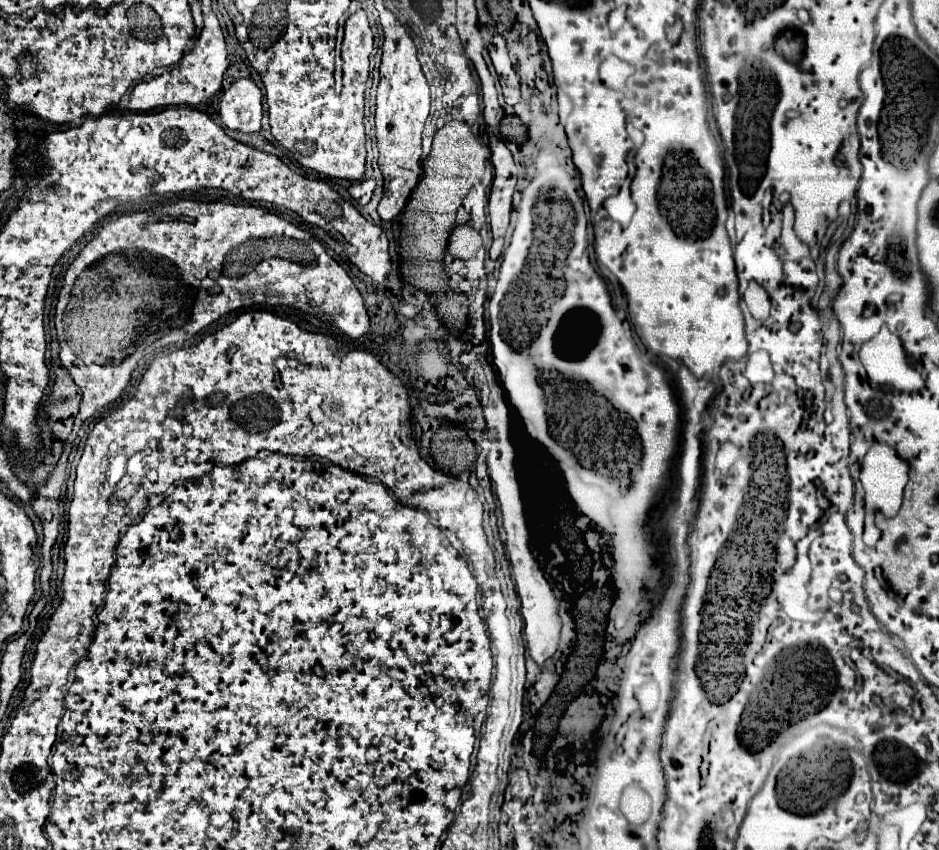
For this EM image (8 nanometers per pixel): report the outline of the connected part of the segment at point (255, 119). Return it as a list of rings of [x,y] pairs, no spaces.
[[[249,78],[237,80],[221,98],[219,116],[225,128],[239,132],[259,132],[263,118],[263,96]]]

